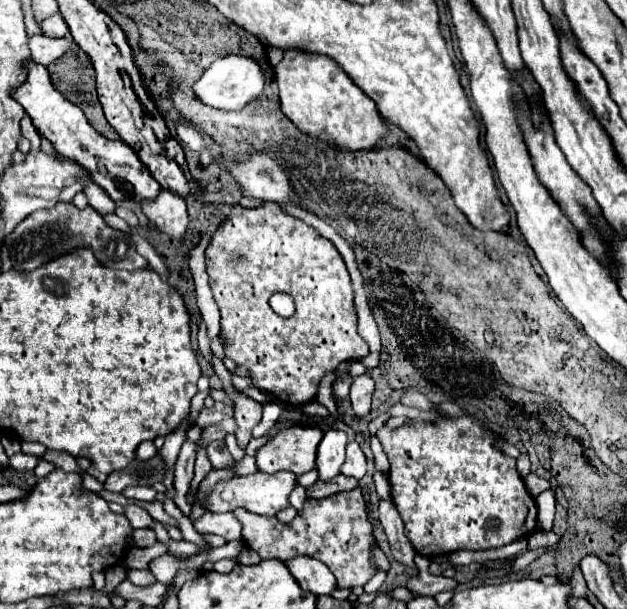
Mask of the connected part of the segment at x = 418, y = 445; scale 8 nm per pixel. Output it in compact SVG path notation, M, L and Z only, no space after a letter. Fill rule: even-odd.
M470 415L458 419L438 419L434 425L414 423L404 427L380 427L376 431L384 453L390 461L388 479L392 483L392 499L404 521L404 533L416 553L424 557L448 555L458 549L496 549L504 547L518 535L528 535L536 527L536 505L528 495L518 471L516 459L506 457L494 445L494 437L480 427Z

